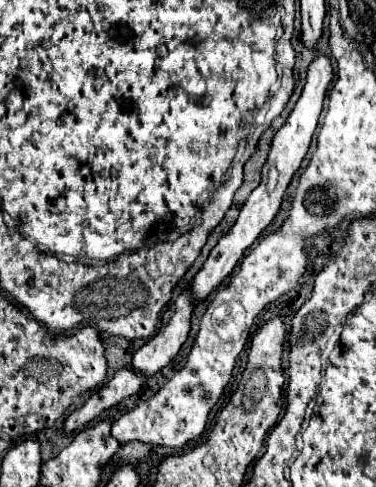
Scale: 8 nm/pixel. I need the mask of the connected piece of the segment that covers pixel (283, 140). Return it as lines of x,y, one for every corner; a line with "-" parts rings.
315,53
315,59
313,63
309,65
309,71
307,71
307,83
303,87
303,93
295,105
295,109
291,111
291,115
287,117
287,121
283,123
283,127
275,133
273,141
271,141
271,151
269,151
269,157
263,165
263,171
261,171
261,183
253,189
253,193
247,197
245,205
241,207
241,213
239,213
239,219
237,223
229,229
227,235
223,235
219,239
219,243
211,249
207,261
203,263
201,271
195,275
193,279
193,295
195,295
195,301
201,301
205,299
225,277
231,275
231,271
235,269
235,265
239,263
239,259
243,257
245,249
251,247
259,235
263,233
263,229
273,221
273,217
277,215
279,207
281,207
281,201
283,201
283,193
287,189
287,185
291,183
291,177
295,175
295,171
301,167
301,161
309,149
309,143
311,143
311,137
317,129
317,121
319,121
319,115
321,115
321,109
323,109
323,99
325,99
325,93
327,93
327,87
333,79
333,69
331,69
331,61
323,55
323,53

